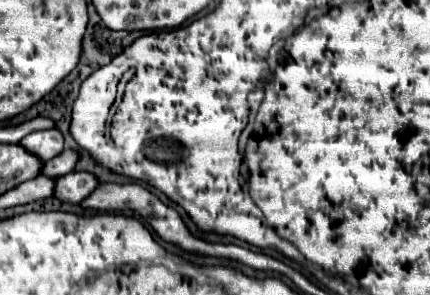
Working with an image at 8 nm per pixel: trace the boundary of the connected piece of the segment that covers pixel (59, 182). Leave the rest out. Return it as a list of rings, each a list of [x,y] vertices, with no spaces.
[[[70,172],[70,174],[64,174],[64,176],[56,178],[54,198],[58,198],[60,202],[78,204],[96,186],[98,186],[98,182],[96,182],[96,178],[92,174],[88,174],[88,172]]]

